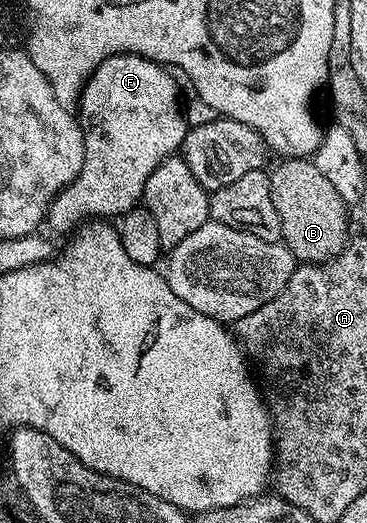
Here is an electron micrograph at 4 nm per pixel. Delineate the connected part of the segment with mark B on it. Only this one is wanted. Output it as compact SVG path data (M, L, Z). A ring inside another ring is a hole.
M283 158L278 162L280 164L274 171L270 171L269 178L272 203L281 218L283 243L300 263L323 263L324 260L330 260L342 250L350 237L348 205L339 196L331 181L319 171L318 163L314 159Z

